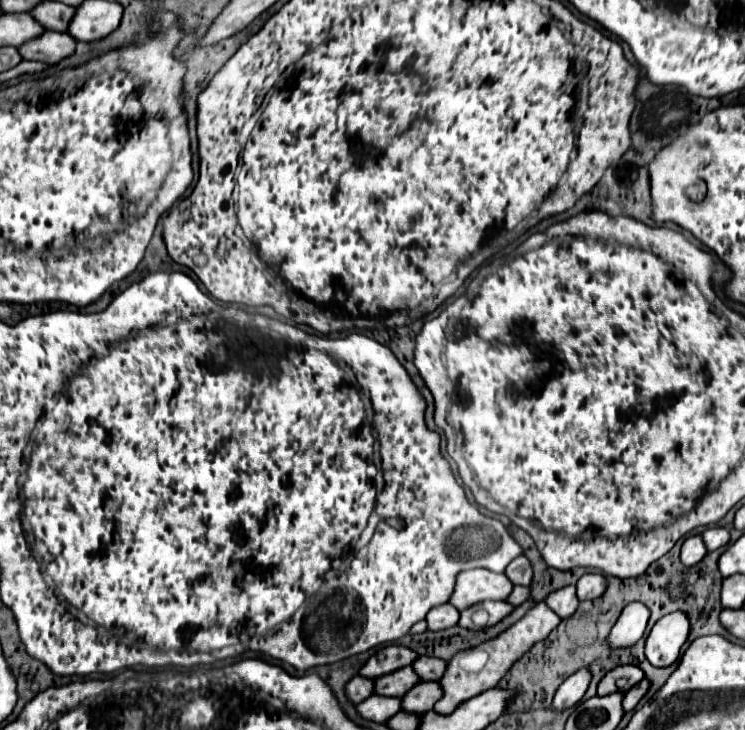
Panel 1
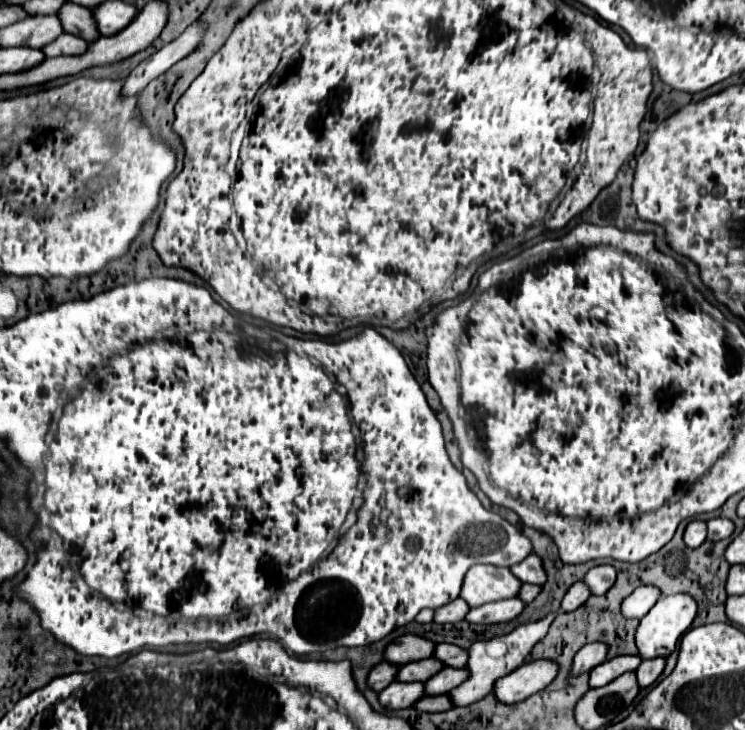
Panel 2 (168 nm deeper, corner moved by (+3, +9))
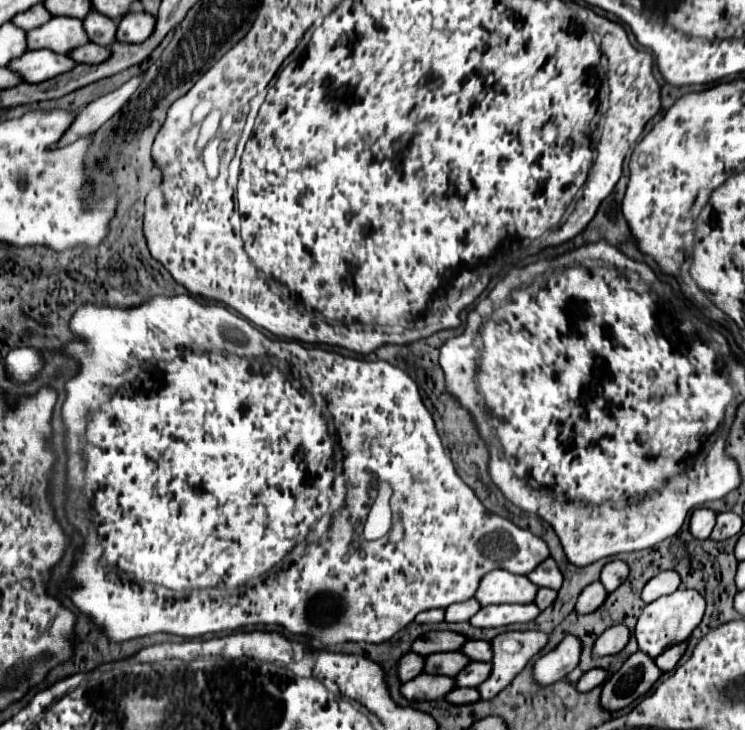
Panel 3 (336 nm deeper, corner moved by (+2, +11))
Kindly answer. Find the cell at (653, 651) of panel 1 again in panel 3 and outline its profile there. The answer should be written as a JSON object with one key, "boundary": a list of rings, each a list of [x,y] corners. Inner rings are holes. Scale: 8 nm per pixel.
{"boundary":[[[679,587],[675,593],[655,599],[643,609],[635,627],[635,639],[639,643],[639,649],[649,653],[651,657],[657,657],[661,651],[689,639],[693,629],[701,623],[703,613],[705,613],[705,599],[695,589]]]}

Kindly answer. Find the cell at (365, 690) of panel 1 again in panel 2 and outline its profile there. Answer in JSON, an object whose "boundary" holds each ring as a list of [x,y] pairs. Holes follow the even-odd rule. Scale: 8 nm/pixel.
{"boundary":[[[378,663],[372,667],[372,671],[368,673],[368,679],[366,679],[366,685],[372,689],[372,691],[382,691],[388,683],[394,681],[394,675],[396,675],[396,665],[392,663]]]}

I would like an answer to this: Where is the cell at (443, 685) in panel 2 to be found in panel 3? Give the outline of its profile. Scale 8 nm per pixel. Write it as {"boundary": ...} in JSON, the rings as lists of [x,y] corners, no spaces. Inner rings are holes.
{"boundary":[[[469,663],[455,679],[457,679],[457,687],[477,687],[481,685],[481,681],[485,681],[491,673],[491,665],[489,663]]]}

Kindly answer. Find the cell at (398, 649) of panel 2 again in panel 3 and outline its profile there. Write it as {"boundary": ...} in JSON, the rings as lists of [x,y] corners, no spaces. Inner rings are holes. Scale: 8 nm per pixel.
{"boundary":[[[429,631],[423,635],[423,639],[417,639],[413,643],[413,651],[427,657],[431,653],[441,653],[441,651],[459,651],[461,645],[465,645],[467,637],[461,633],[453,631]]]}

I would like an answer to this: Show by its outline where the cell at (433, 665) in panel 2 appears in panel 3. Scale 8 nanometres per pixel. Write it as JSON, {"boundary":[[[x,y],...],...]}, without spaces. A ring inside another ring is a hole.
{"boundary":[[[453,651],[453,653],[433,653],[429,657],[425,657],[425,673],[433,673],[433,675],[449,675],[455,677],[461,669],[465,669],[465,665],[469,665],[469,657],[465,657],[465,653],[461,651]]]}

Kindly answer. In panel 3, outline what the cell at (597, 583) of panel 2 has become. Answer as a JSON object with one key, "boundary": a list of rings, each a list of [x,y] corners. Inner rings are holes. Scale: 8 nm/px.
{"boundary":[[[619,559],[609,561],[601,571],[601,583],[609,593],[613,589],[617,589],[627,577],[629,577],[629,565],[625,561],[619,561]]]}

